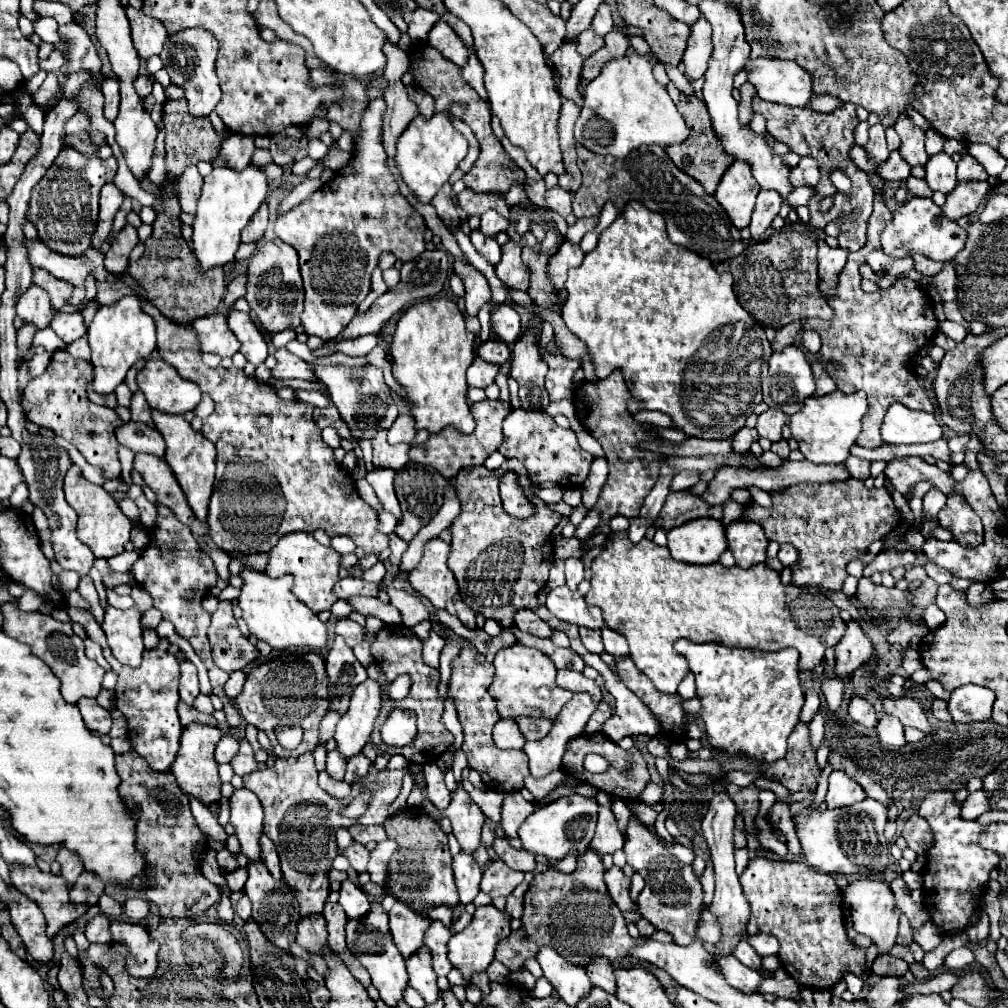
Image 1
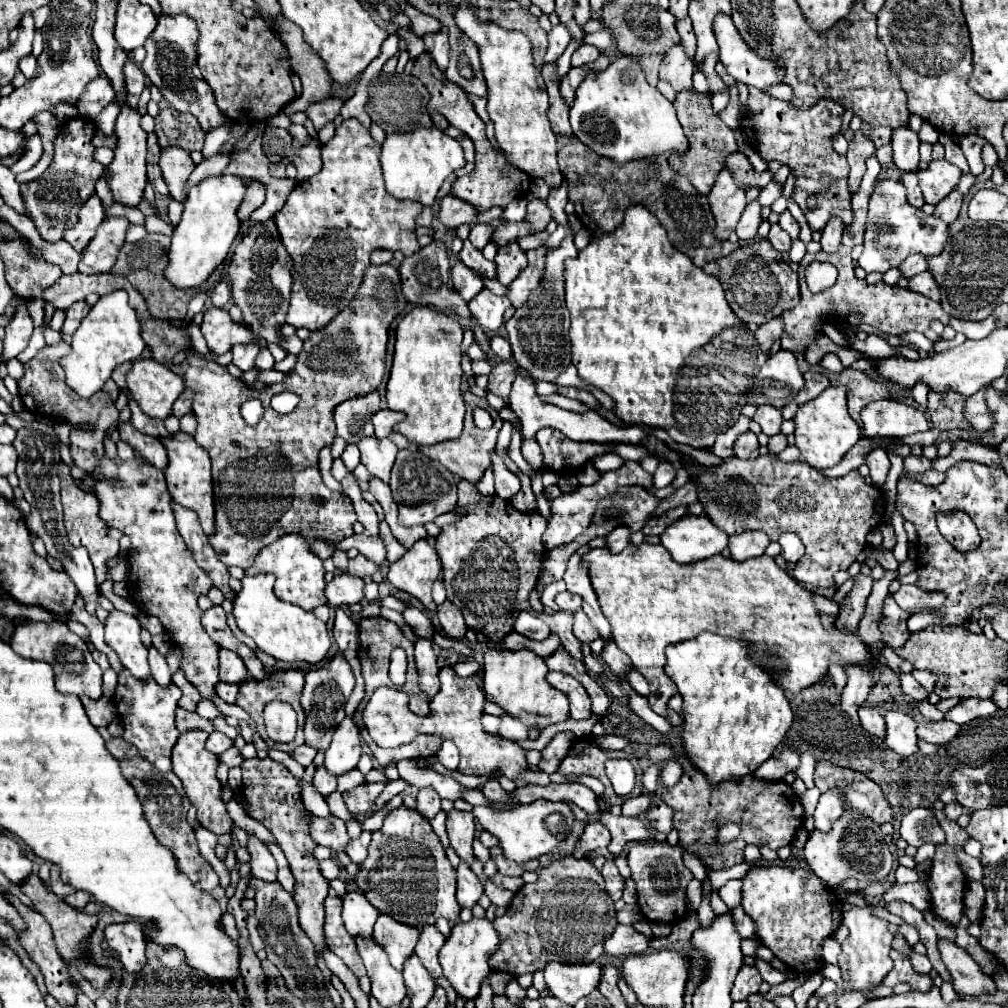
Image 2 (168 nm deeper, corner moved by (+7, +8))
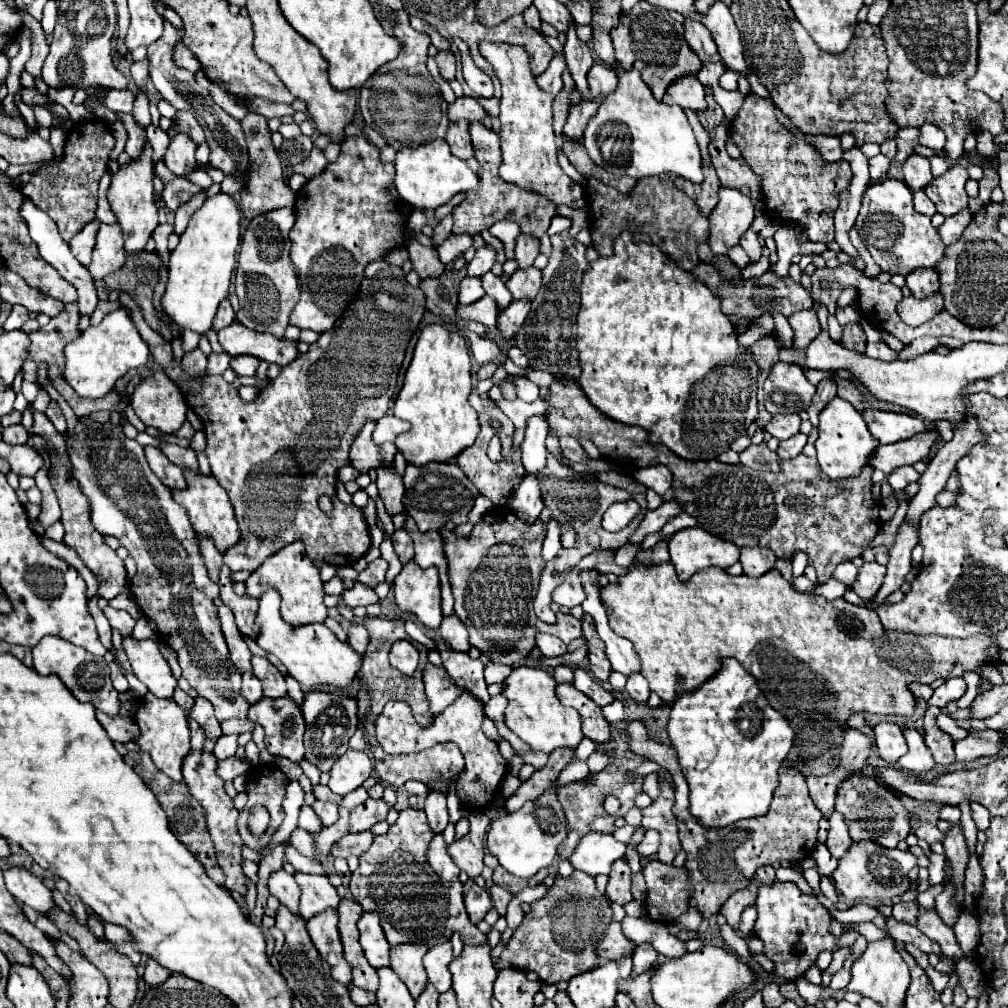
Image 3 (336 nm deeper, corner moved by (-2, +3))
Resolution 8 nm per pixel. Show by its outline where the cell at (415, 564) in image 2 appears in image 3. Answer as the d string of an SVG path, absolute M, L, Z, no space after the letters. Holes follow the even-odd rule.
M414 560L404 564L394 580L394 598L398 608L414 614L430 628L438 628L444 614L440 606L438 568L420 568Z

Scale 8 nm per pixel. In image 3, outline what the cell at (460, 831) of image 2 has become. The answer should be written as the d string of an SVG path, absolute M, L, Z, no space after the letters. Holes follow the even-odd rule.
M470 814L470 832L448 846L448 854L454 858L460 870L464 870L470 878L480 876L484 862L484 836L488 832L490 820L484 814Z

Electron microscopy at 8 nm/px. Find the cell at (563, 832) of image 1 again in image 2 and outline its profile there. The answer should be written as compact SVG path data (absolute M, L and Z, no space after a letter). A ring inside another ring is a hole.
M537 799L529 805L517 805L507 811L495 811L491 807L475 807L473 814L483 827L483 831L491 833L499 839L505 859L515 863L525 863L529 859L539 859L541 855L553 851L573 829L575 815L565 803L553 803L545 799Z

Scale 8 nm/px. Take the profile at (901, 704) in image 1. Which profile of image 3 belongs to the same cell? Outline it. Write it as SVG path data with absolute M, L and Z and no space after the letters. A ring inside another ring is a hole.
M968 730L964 740L956 740L958 762L968 762L980 756L994 756L1002 748L1000 734L996 730Z

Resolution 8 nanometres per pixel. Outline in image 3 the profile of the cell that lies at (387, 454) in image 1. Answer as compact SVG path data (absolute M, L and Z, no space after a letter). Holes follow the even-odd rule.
M378 466L376 468L376 484L382 502L386 504L388 514L400 514L404 510L402 506L402 494L404 494L404 484L402 476L392 468L392 466Z

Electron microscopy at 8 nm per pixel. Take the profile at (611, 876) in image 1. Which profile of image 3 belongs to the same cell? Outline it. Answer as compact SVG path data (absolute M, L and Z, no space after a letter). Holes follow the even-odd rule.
M616 860L612 870L610 870L610 880L608 880L608 888L606 888L606 896L624 906L632 900L632 892L630 892L630 868L624 860Z

